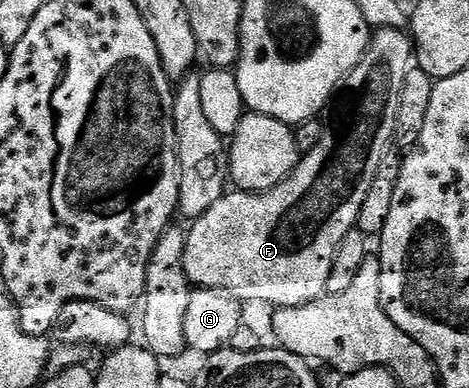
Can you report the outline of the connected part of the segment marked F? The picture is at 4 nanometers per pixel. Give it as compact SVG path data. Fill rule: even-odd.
M377 29L368 38L368 46L354 71L344 78L344 84L336 90L336 93L328 100L328 108L322 114L322 128L317 137L314 147L310 152L303 154L296 164L296 170L291 177L287 177L282 183L278 183L273 189L264 193L245 193L243 191L228 191L224 196L210 207L210 211L203 213L201 217L191 222L192 230L187 230L184 238L184 270L189 282L201 289L224 289L240 298L241 302L265 301L271 307L282 305L305 305L308 301L314 301L327 290L330 271L334 265L336 252L350 230L356 228L358 211L362 211L362 203L370 191L370 183L374 183L374 175L382 163L384 154L389 152L390 142L393 140L394 115L398 111L398 91L402 91L402 79L406 71L414 65L414 46L412 38L401 29Z

